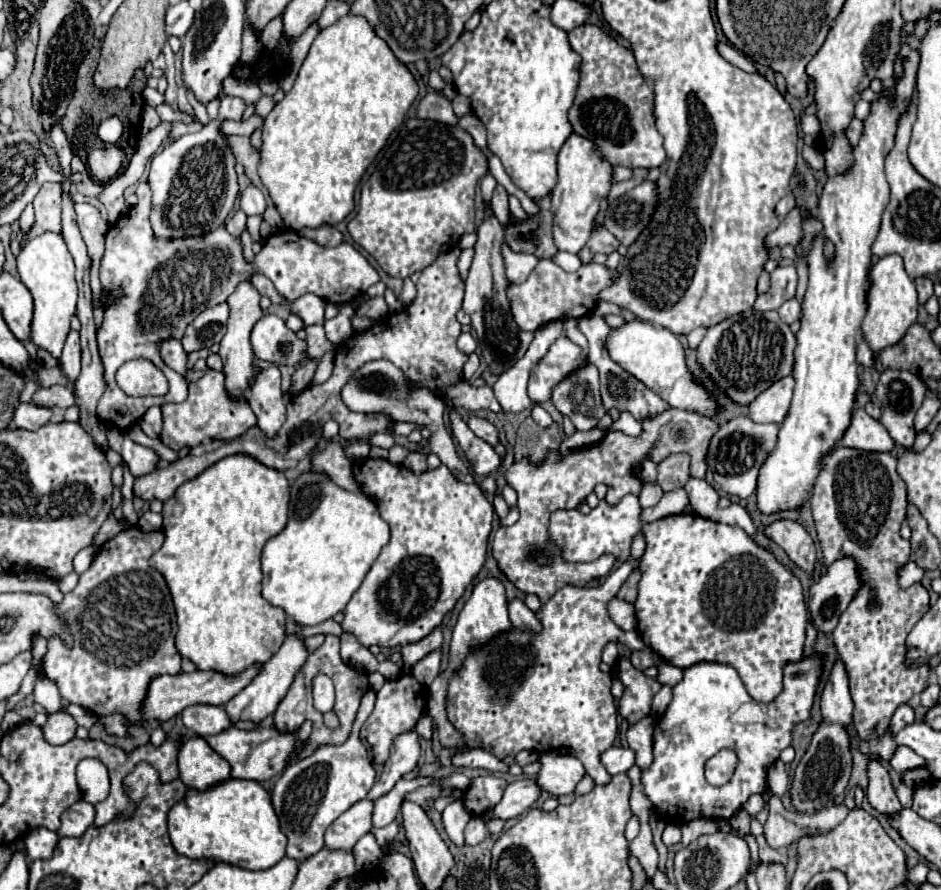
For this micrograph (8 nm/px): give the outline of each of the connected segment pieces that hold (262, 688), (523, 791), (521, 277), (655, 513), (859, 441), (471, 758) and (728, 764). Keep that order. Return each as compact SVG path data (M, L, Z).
M288 634L286 640L284 640L284 644L280 646L280 650L266 664L262 664L262 668L254 676L254 680L242 692L238 692L232 700L226 702L224 708L226 708L228 716L232 718L232 722L236 722L236 720L260 722L268 714L272 714L276 710L276 706L280 704L280 700L286 696L288 688L294 682L296 672L304 666L304 662L306 662L308 656L310 656L310 652L308 652L308 648L304 644L304 638L300 634Z
M534 778L512 782L512 784L508 784L500 804L496 808L492 808L482 818L484 820L486 818L504 818L504 820L510 820L510 818L522 814L524 810L528 810L540 798L540 794L542 794L542 788L538 786L538 782Z
M506 244L502 246L502 254L504 254L506 276L508 276L510 284L520 284L520 282L524 282L526 276L530 274L530 270L538 264L538 258L536 258L536 256L510 252L510 248L508 248Z
M682 488L670 490L670 492L664 492L662 500L656 506L644 508L640 518L642 518L644 524L648 524L648 522L654 522L654 520L660 520L660 518L666 518L666 516L680 514L686 504L688 504L688 496L686 496L686 492Z
M854 408L850 426L846 428L838 444L858 450L868 450L868 452L890 452L894 448L886 428L878 420L870 418L864 412L864 408Z
M482 748L466 750L462 754L452 754L452 764L456 768L484 768L490 772L508 772L508 764L504 764L494 754Z
M722 750L722 752L718 752L716 756L712 756L706 762L706 780L712 786L722 786L722 784L726 784L732 778L734 768L736 768L734 752Z

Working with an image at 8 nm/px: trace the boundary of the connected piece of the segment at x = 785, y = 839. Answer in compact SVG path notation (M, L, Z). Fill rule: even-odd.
M774 794L768 800L768 820L764 824L764 836L768 846L788 848L802 836L826 834L834 830L848 816L848 812L850 810L842 804L842 806L828 806L822 812L814 814L794 814L792 810L786 810L780 798Z

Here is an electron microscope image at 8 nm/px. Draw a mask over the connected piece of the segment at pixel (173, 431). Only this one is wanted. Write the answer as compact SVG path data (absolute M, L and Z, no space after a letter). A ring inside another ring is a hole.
M206 370L206 374L200 380L190 382L188 398L182 404L164 404L162 414L164 414L164 428L160 440L176 452L184 444L198 446L200 442L204 442L204 438L212 440L236 438L252 426L252 410L248 402L230 400L224 388L224 374L216 370Z

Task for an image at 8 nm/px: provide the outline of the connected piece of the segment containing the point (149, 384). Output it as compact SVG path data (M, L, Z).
M134 358L122 364L116 374L116 382L130 396L160 396L168 390L166 376L162 372L156 372L156 364L146 358Z

